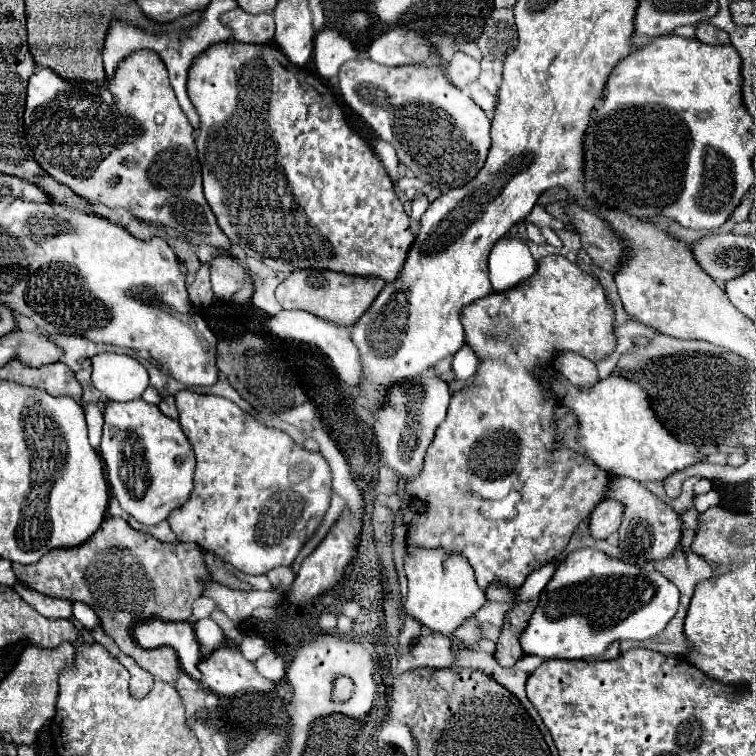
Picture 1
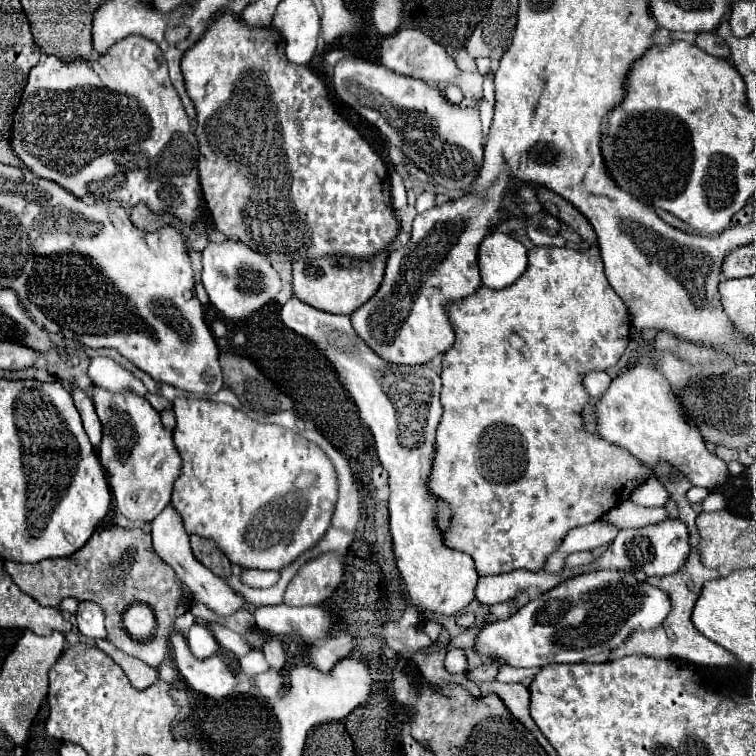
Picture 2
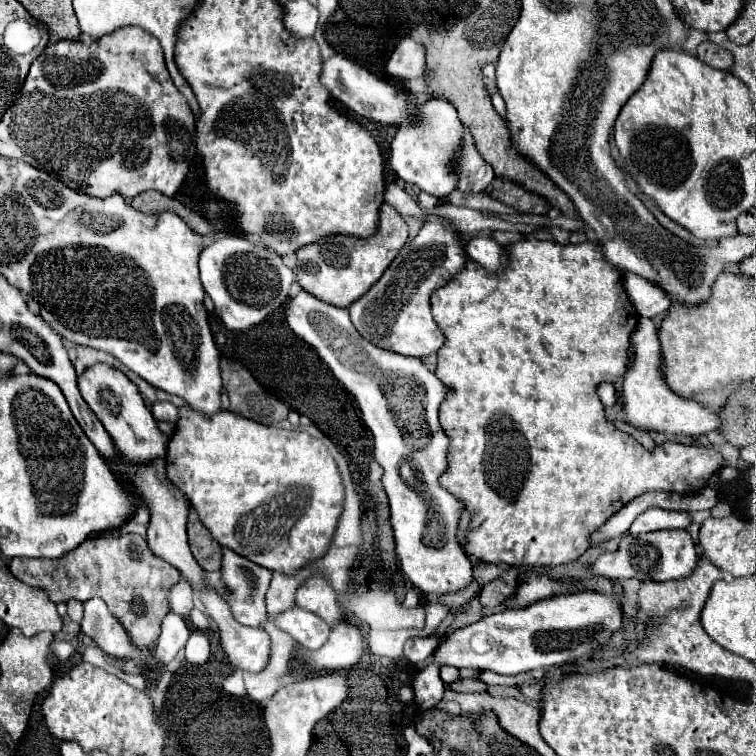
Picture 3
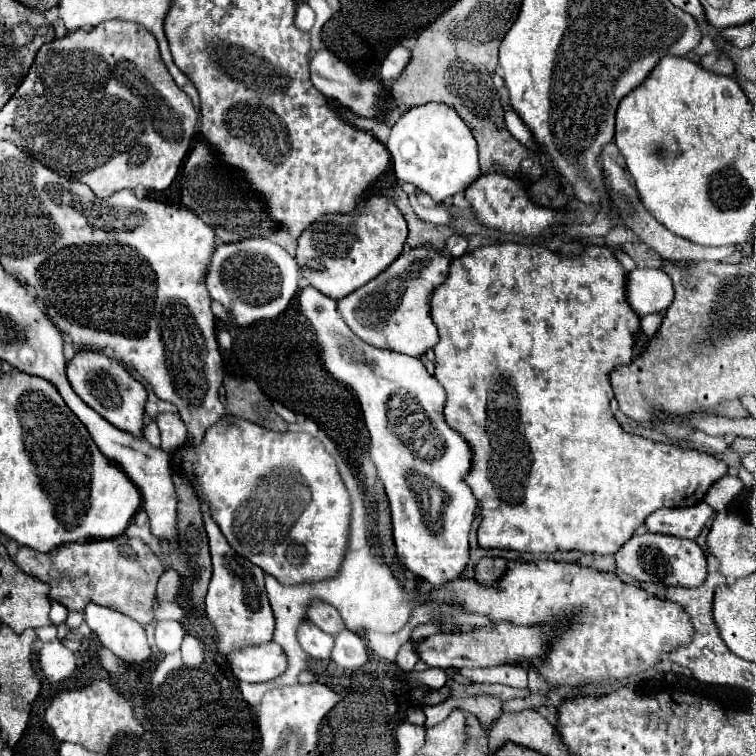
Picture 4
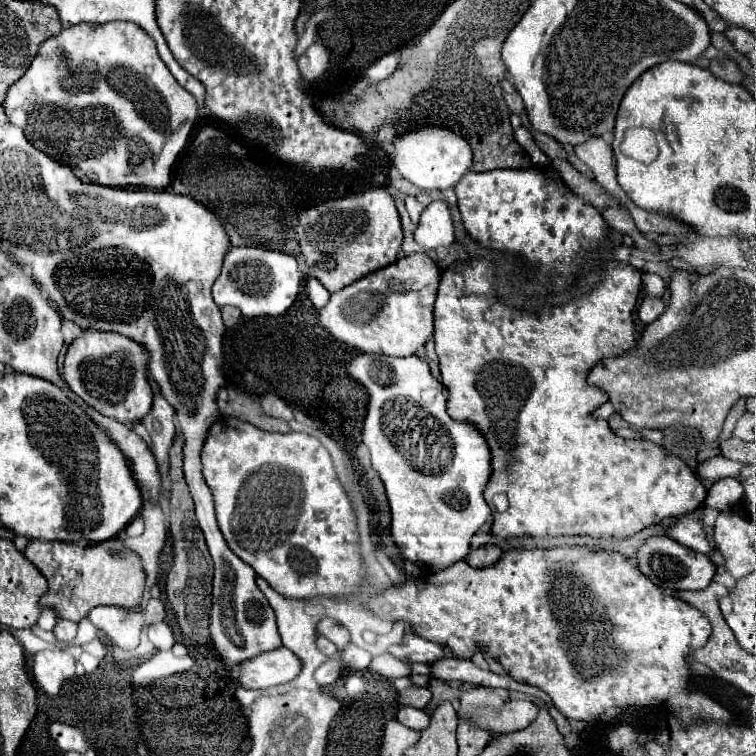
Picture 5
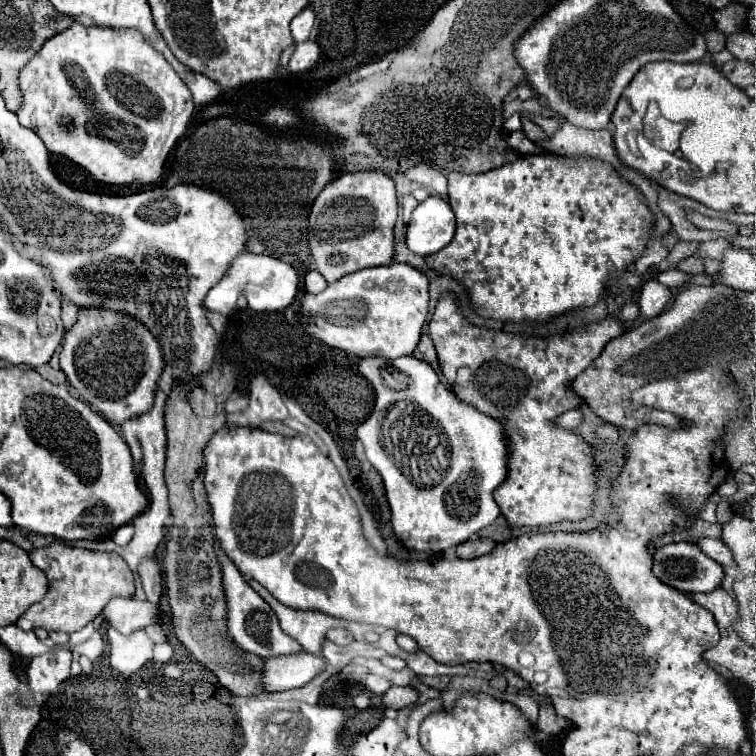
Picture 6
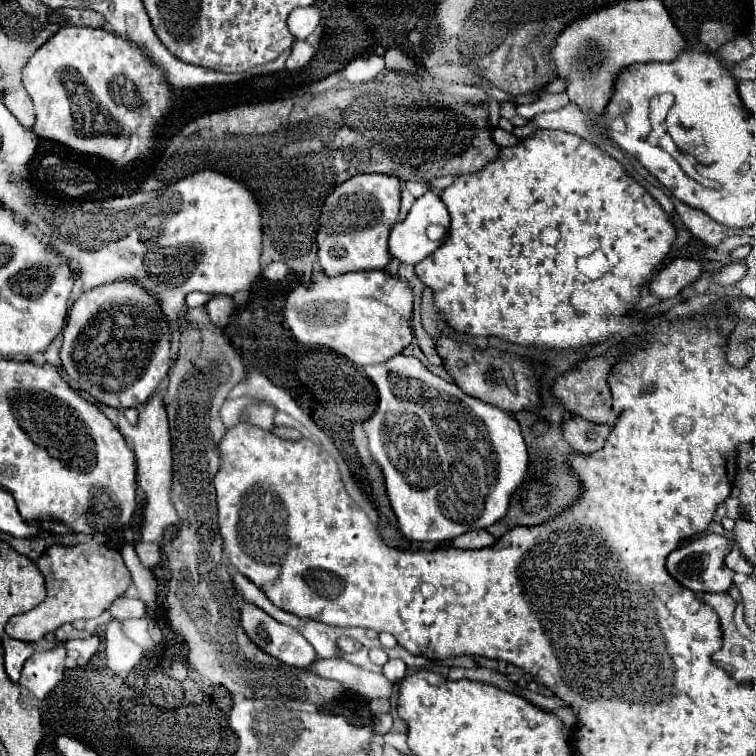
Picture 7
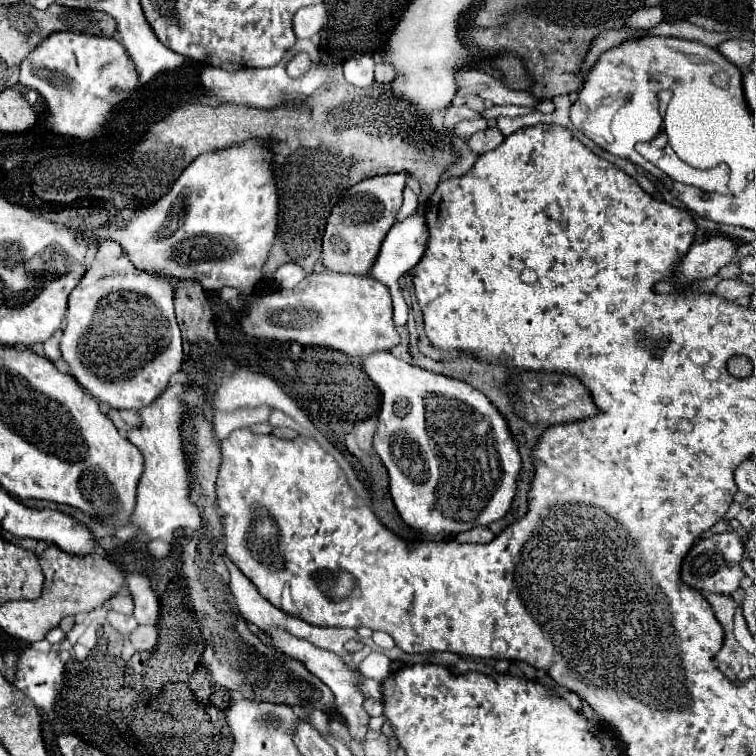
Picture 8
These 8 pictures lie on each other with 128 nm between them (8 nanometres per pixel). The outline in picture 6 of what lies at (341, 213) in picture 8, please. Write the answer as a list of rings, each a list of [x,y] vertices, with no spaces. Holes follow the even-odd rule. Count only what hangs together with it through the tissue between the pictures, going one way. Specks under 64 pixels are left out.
[[[354,172],[330,182],[314,200],[308,242],[316,270],[326,282],[394,260],[394,224],[398,216],[396,186],[384,172]]]

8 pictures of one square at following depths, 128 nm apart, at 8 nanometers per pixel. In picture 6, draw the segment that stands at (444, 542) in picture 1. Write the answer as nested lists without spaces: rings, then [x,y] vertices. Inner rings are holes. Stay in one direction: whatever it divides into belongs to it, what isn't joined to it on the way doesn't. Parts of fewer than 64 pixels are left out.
[[[450,294],[440,296],[428,324],[428,334],[438,352],[442,374],[452,384],[456,396],[462,396],[464,402],[500,420],[508,430],[508,478],[494,492],[494,500],[510,526],[550,526],[562,520],[590,516],[596,492],[592,450],[578,434],[556,428],[552,420],[582,402],[570,388],[572,378],[586,370],[606,342],[622,332],[618,320],[608,318],[592,324],[588,330],[580,328],[564,336],[520,338],[464,322],[454,298]],[[460,366],[472,370],[472,382],[466,386],[456,384],[456,370]]]

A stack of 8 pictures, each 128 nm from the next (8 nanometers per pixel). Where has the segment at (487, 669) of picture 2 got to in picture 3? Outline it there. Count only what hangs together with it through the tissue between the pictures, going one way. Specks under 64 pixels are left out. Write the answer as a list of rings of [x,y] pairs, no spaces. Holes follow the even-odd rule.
[[[456,680],[450,684],[452,692],[484,692],[486,684],[480,680]]]

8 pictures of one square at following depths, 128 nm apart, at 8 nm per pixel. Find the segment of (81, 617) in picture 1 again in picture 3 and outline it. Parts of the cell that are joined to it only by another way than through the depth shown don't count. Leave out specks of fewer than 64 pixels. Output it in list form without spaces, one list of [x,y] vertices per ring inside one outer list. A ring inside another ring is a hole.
[[[92,598],[84,604],[84,618],[80,628],[86,636],[96,640],[96,644],[112,656],[130,658],[146,664],[152,658],[150,650],[142,650],[134,646],[130,634],[120,624],[120,620],[108,610],[108,606],[100,598]]]

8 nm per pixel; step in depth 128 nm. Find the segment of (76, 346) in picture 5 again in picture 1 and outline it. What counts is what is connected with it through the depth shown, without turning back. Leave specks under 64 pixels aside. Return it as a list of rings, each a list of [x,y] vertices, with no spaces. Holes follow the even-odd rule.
[[[142,398],[132,402],[106,402],[100,456],[106,464],[106,474],[108,474],[112,494],[118,498],[122,510],[126,510],[132,518],[136,518],[146,526],[154,526],[166,520],[170,510],[182,506],[182,502],[190,494],[192,476],[194,476],[192,446],[184,436],[178,420],[170,420],[158,410],[158,406],[152,406]]]

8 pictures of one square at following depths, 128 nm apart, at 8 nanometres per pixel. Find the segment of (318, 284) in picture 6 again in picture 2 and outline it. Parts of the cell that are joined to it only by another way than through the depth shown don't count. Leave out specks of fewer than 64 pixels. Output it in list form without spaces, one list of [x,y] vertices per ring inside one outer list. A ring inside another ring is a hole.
[[[290,298],[282,306],[282,320],[290,330],[308,338],[310,342],[314,342],[322,350],[322,354],[330,360],[330,364],[338,372],[340,382],[344,384],[348,394],[354,398],[354,402],[360,410],[360,418],[364,420],[364,424],[374,434],[376,454],[380,458],[380,464],[388,472],[390,532],[392,532],[392,540],[394,540],[396,566],[398,566],[398,570],[406,582],[410,602],[418,610],[432,610],[432,612],[438,612],[444,616],[452,616],[454,612],[466,608],[474,598],[478,572],[474,568],[474,560],[468,554],[456,552],[444,544],[444,532],[436,524],[436,512],[438,512],[436,502],[438,502],[438,498],[434,494],[430,494],[430,488],[428,488],[428,478],[432,472],[432,462],[434,462],[434,452],[436,452],[436,426],[438,426],[440,416],[442,416],[442,404],[438,398],[440,376],[434,370],[430,370],[426,364],[404,366],[404,364],[384,362],[354,332],[348,316],[338,316],[338,314],[318,310],[318,308],[306,304],[298,298]]]

